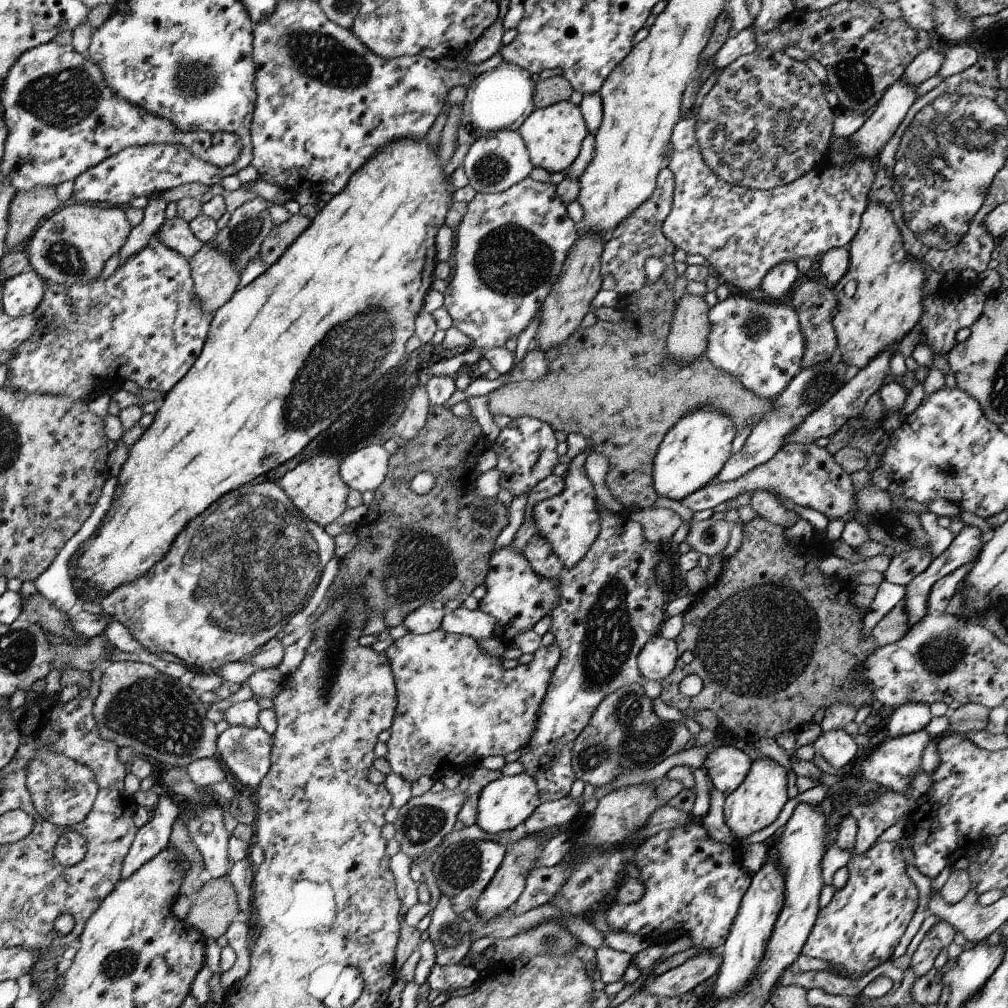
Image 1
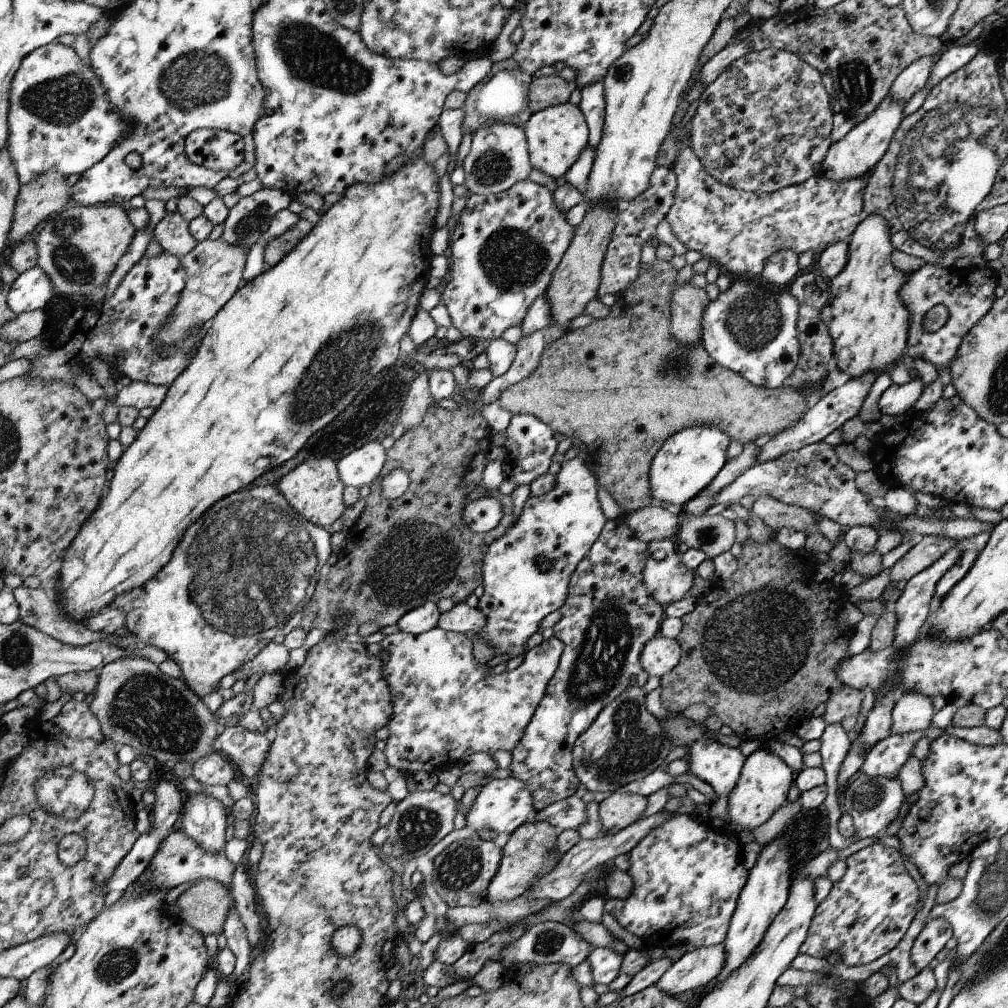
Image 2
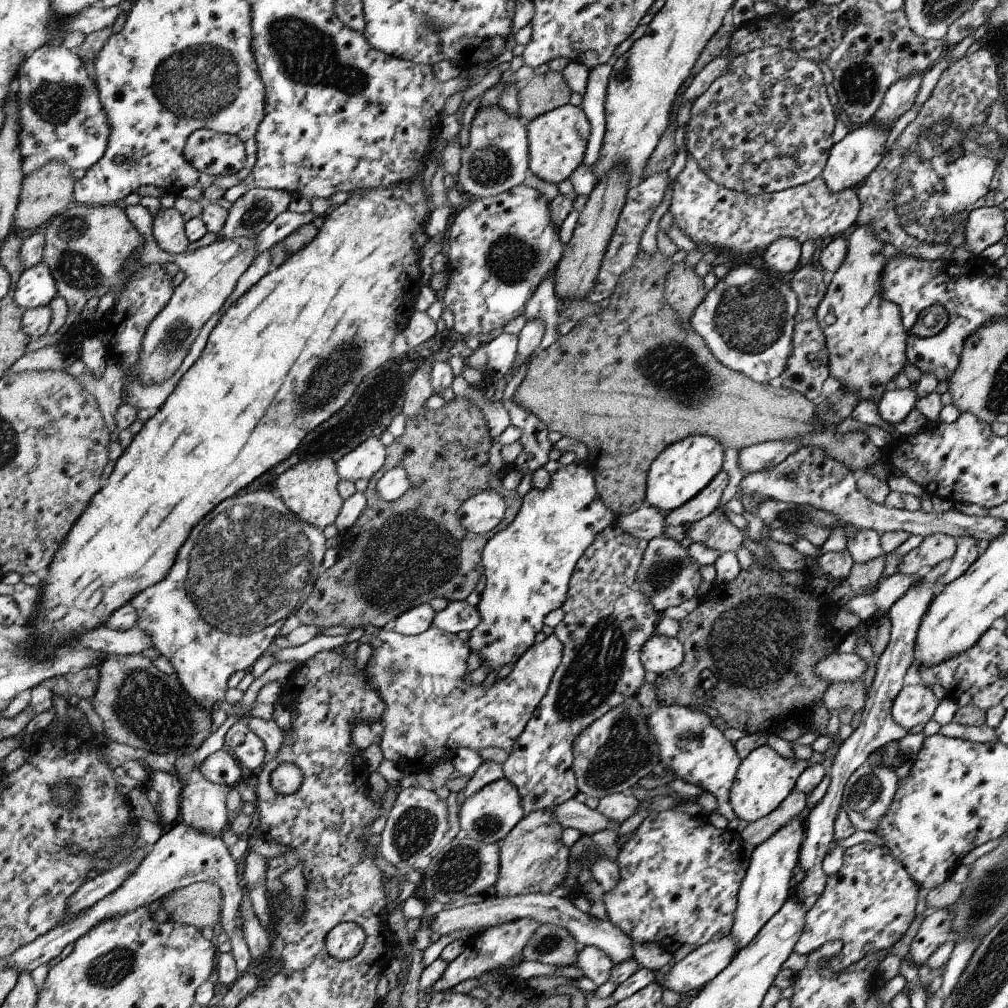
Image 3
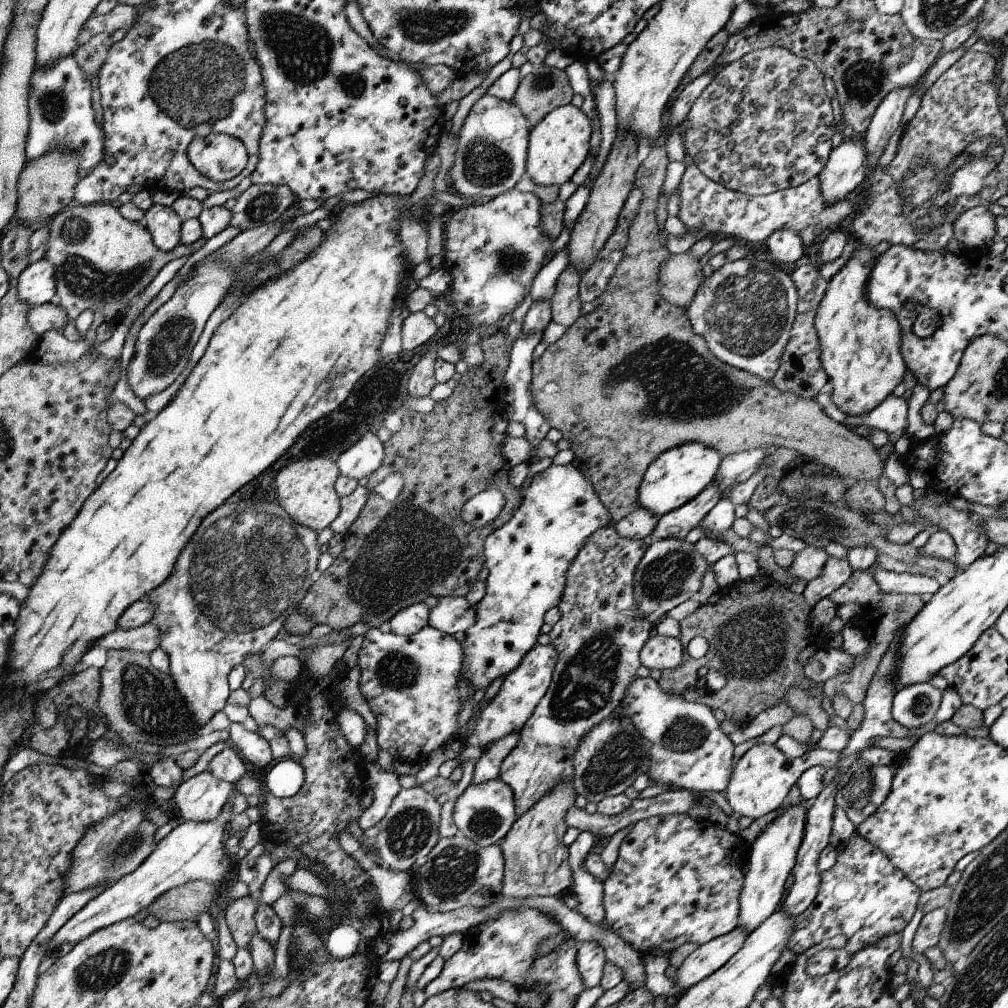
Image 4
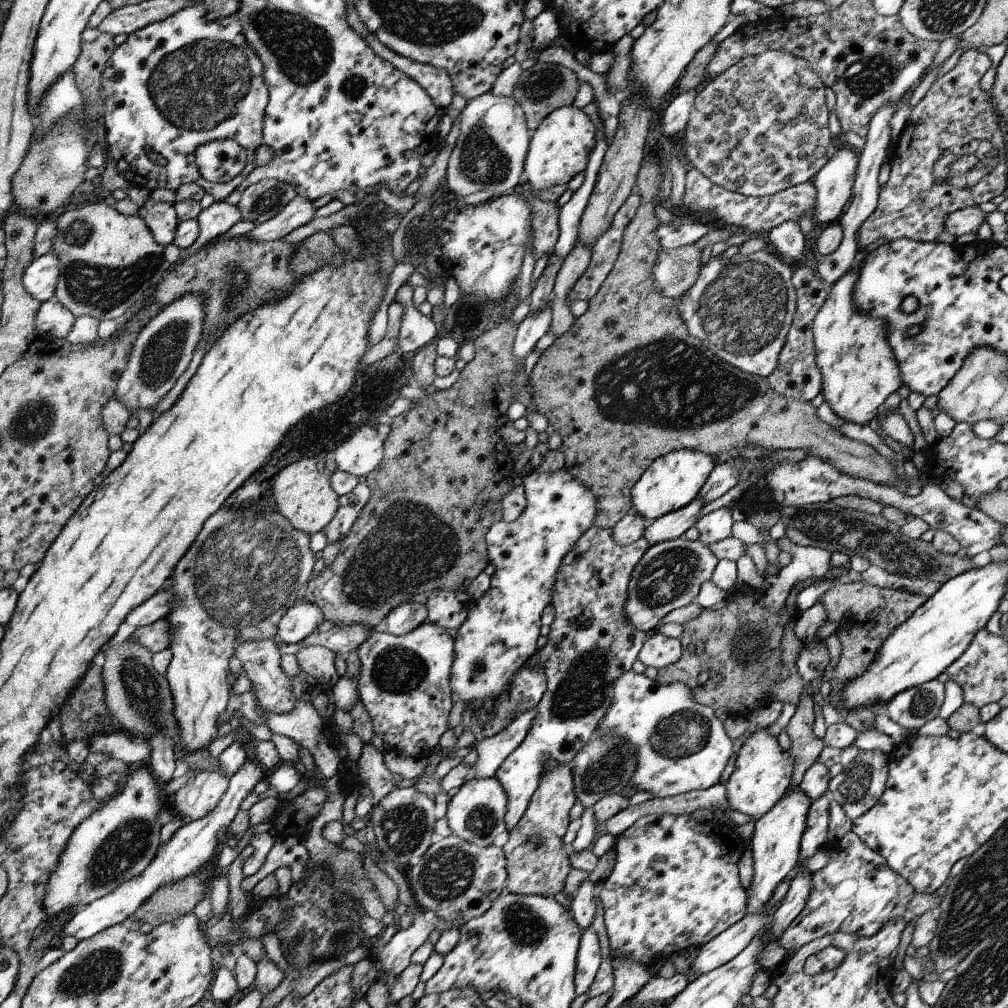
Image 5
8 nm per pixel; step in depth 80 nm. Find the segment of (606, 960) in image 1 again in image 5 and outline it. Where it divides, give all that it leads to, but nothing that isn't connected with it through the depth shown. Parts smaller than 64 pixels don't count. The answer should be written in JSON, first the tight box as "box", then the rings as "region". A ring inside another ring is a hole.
{"box":[576,927,602,994],"region":[[[588,927],[581,934],[580,952],[577,954],[576,993],[584,994],[594,982],[596,972],[602,964],[598,936]]]}

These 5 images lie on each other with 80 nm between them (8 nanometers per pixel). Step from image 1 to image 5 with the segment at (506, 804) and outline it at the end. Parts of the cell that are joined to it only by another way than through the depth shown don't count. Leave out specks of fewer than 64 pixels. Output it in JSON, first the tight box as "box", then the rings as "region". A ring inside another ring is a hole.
{"box":[446,777,508,847],"region":[[[494,777],[472,778],[458,787],[447,803],[446,820],[454,835],[481,847],[492,845],[494,838],[505,831],[508,795],[502,783]]]}

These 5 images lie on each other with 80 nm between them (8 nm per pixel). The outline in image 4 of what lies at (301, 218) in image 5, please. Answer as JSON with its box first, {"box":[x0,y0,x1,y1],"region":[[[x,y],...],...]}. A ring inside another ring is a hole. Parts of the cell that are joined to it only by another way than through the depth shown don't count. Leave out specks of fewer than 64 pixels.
{"box":[126,201,305,402],"region":[[[296,201],[281,217],[242,231],[230,242],[194,265],[193,277],[180,285],[174,295],[154,312],[138,332],[134,354],[126,368],[126,380],[130,390],[140,400],[144,402],[149,396],[166,390],[176,380],[191,358],[191,352],[204,330],[206,321],[232,288],[233,282],[237,280],[237,274],[244,269],[245,262],[254,253],[264,251],[272,239],[282,232],[284,224],[300,214],[305,213],[298,207]]]}

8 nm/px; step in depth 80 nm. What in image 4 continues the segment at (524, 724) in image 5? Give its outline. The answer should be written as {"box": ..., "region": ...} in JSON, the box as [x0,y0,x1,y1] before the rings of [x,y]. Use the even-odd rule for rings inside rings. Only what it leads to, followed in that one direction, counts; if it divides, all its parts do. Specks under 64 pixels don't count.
{"box":[473,732,520,784],"region":[[[513,732],[509,736],[501,738],[496,744],[483,748],[483,753],[475,764],[473,781],[482,784],[492,779],[498,779],[501,771],[501,764],[518,744],[520,733]]]}

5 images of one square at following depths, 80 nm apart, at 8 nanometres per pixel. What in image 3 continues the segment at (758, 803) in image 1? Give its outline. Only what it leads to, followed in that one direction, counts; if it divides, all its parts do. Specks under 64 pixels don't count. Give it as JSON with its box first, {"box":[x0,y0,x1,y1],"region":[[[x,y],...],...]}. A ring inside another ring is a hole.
{"box":[729,744,824,823],"region":[[[768,744],[753,749],[738,765],[734,784],[730,789],[729,803],[735,815],[749,823],[766,817],[794,790],[802,772],[813,764],[822,763],[824,759],[821,752],[814,750],[808,760],[798,760],[796,757],[783,757]]]}

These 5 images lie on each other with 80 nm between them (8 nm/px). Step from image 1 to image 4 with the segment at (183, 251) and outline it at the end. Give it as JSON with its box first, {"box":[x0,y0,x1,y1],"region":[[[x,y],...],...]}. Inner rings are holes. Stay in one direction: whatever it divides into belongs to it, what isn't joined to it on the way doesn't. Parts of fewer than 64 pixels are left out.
{"box":[143,203,183,252],"region":[[[154,203],[144,216],[143,223],[160,250],[168,252],[180,245],[183,220],[172,206]]]}

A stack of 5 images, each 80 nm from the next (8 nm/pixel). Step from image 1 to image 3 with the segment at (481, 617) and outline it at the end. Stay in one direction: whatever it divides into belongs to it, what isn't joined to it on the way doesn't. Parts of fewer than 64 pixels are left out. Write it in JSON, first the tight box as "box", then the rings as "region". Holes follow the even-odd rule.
{"box":[433,600,481,634],"region":[[[466,600],[448,601],[447,606],[436,613],[433,625],[447,633],[458,634],[461,630],[470,632],[481,622],[481,614],[477,607],[471,606]]]}

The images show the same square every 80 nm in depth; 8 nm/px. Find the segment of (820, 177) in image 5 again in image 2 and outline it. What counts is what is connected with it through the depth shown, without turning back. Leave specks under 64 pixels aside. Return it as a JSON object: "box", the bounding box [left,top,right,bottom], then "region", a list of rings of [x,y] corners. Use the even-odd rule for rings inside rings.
{"box":[822,96,904,181],"region":[[[887,96],[869,117],[858,122],[849,133],[830,146],[822,163],[822,174],[833,181],[867,177],[876,163],[886,154],[890,141],[902,122],[903,108],[904,105],[898,105]]]}

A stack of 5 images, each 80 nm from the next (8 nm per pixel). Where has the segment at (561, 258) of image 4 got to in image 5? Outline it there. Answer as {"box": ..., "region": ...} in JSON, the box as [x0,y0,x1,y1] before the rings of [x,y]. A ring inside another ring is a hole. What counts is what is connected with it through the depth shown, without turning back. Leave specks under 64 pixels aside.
{"box":[554,103,609,260],"region":[[[589,103],[583,109],[590,114],[590,118],[593,119],[594,124],[597,126],[597,144],[591,154],[588,168],[584,170],[585,179],[582,186],[576,192],[573,192],[570,201],[560,208],[559,211],[559,237],[555,244],[554,253],[562,257],[563,260],[569,255],[574,243],[579,238],[578,232],[581,216],[588,204],[598,178],[599,168],[609,147],[596,104]]]}

